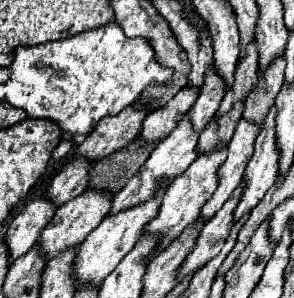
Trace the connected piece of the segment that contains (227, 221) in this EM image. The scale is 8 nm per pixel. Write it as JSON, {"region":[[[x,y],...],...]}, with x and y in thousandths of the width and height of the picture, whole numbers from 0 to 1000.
{"region":[[[820,604],[820,624],[799,631],[799,651],[786,651],[786,664],[759,685],[759,698],[690,758],[690,772],[670,799],[670,826],[656,832],[650,859],[636,859],[622,893],[609,899],[602,946],[622,926],[636,926],[643,913],[663,913],[670,899],[697,893],[718,866],[731,866],[731,852],[745,852],[745,839],[759,832],[759,819],[779,792],[779,772],[799,745],[799,738],[786,738],[786,711],[799,711],[799,685],[813,685],[813,644],[827,644],[827,604]]]}

